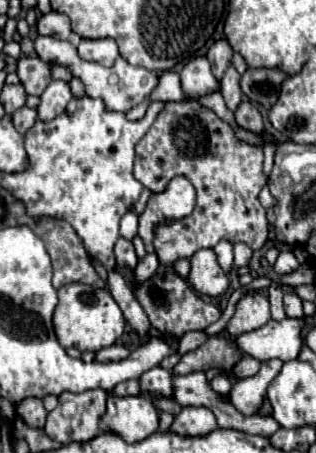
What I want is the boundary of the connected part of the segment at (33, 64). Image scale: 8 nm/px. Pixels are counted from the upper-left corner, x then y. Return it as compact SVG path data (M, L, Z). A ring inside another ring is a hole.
M21 57L17 61L17 75L27 95L41 95L51 81L51 69L39 57Z

